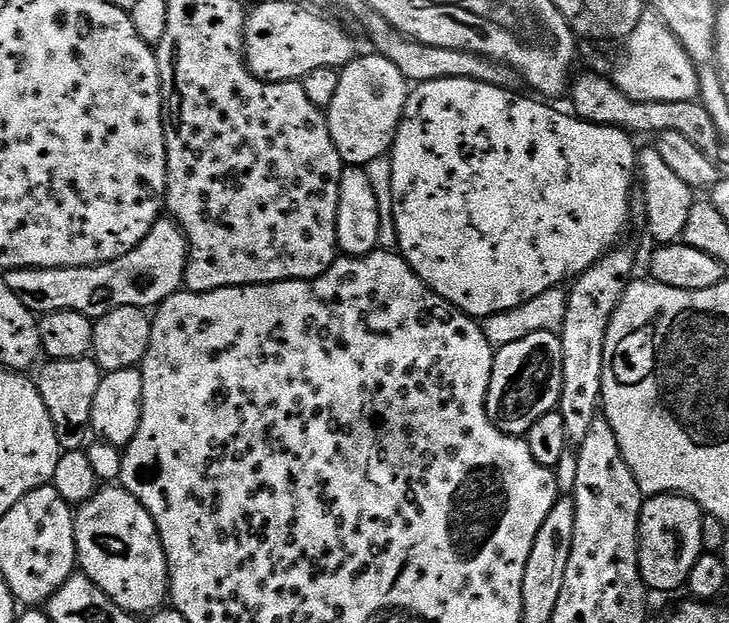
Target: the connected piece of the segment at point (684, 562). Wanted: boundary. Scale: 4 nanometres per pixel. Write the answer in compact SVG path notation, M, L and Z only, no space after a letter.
M665 494L649 496L640 511L640 573L646 585L653 593L676 592L683 589L690 578L690 570L694 570L694 562L704 552L702 546L702 522L705 511L699 508L689 496Z

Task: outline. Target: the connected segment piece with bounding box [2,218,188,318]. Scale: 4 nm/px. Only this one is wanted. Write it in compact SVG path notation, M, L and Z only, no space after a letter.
M161 218L156 221L150 234L130 254L122 254L122 258L114 258L105 264L94 266L78 266L77 268L14 268L3 273L2 278L18 294L22 306L26 306L33 314L50 312L77 312L89 318L99 318L110 314L110 310L118 310L122 306L134 306L145 310L155 309L166 298L181 291L184 284L184 271L188 265L188 240L175 220Z

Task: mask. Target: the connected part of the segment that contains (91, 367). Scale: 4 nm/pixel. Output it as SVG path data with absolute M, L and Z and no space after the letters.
M83 356L69 360L48 360L45 368L38 375L38 387L42 394L42 402L46 402L46 410L50 410L50 418L54 422L54 434L58 434L58 442L64 452L78 452L85 447L84 439L90 436L92 411L94 410L94 394L98 394L101 371L95 359Z

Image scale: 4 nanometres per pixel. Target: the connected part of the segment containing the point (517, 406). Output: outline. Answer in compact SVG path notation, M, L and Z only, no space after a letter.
M554 332L526 334L526 338L518 338L518 342L510 342L510 346L495 349L490 374L490 390L488 391L488 416L502 430L511 436L527 437L530 426L542 418L542 414L557 411L562 394L562 342Z

